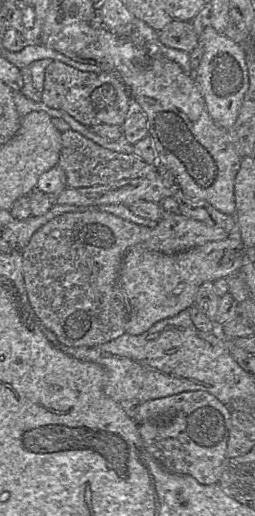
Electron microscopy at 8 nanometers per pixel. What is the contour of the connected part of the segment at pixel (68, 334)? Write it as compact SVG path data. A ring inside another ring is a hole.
M89 210L83 212L68 212L61 214L40 229L38 229L34 235L31 237L30 241L28 242L27 246L24 248L23 251L23 276L24 276L24 284L26 288L26 292L28 295L29 303L38 318L45 334L47 335L48 339L57 347L95 347L106 342L112 341L122 334L125 334L125 327L128 321L130 307L129 302L124 294L123 290L119 285L119 272L123 262L123 258L125 254L132 248L143 248L147 250L158 251L164 254L176 254L179 252L183 252L194 247L203 245L207 242L213 241L221 241L225 240L229 237L229 234L223 230L222 228L218 227L211 227L203 222L187 218L178 212L164 212L162 218L157 222L156 226L151 228L147 226L137 225L130 221L124 220L118 216L113 214L102 212L99 210Z

